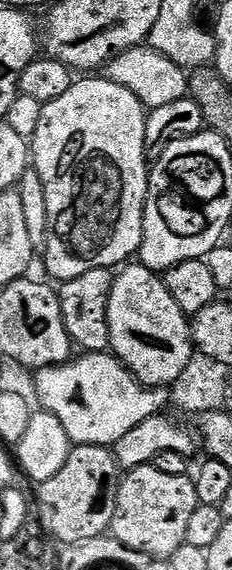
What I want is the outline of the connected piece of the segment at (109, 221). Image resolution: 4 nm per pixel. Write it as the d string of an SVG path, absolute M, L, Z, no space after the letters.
M104 75L73 80L70 91L44 105L38 131L30 139L30 161L45 187L48 238L42 246L44 269L56 283L78 279L86 271L115 270L139 254L144 234L150 158L146 151L146 107L126 87Z

